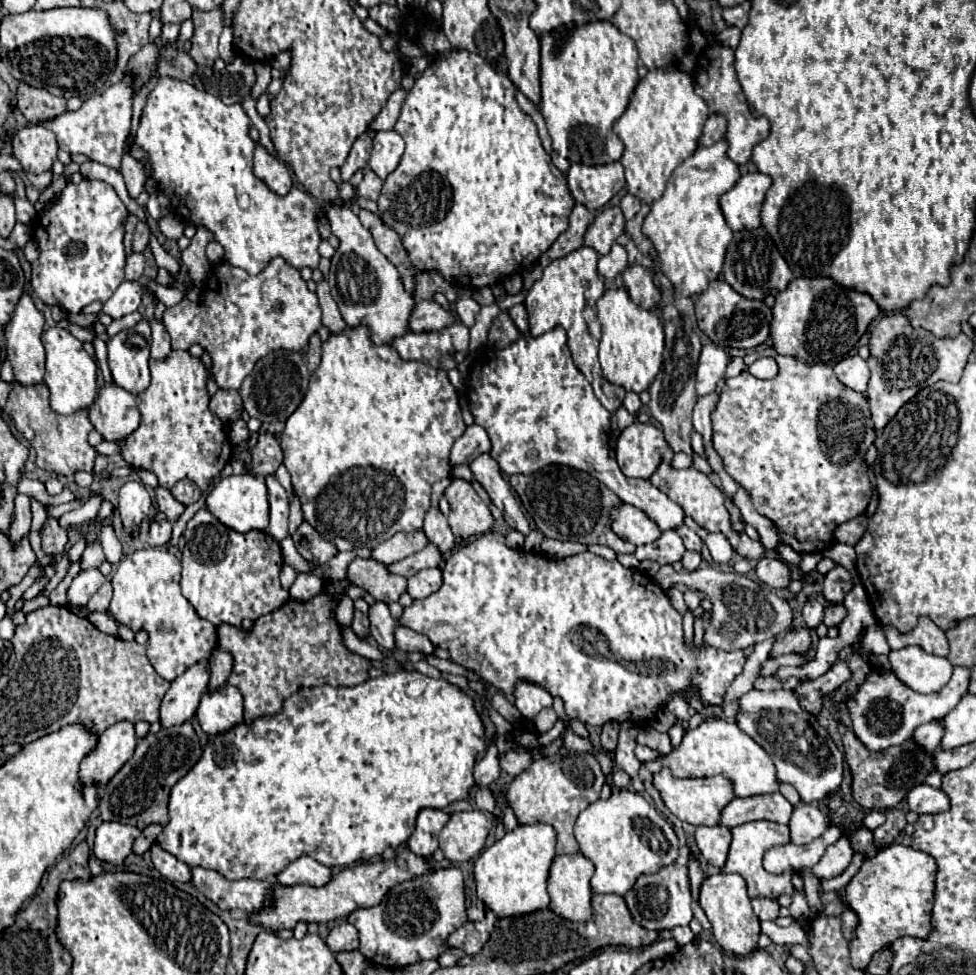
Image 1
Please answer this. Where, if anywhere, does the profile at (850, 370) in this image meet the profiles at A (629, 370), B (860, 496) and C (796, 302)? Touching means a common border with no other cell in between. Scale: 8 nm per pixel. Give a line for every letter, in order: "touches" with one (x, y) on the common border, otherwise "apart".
A: apart
B: touches (842, 382)
C: touches (839, 358)

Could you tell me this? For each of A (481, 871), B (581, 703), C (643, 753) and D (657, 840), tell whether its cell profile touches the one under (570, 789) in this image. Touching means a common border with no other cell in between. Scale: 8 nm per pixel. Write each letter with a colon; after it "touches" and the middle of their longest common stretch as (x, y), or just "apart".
A: touches (548, 824)
B: apart
C: apart
D: touches (575, 822)

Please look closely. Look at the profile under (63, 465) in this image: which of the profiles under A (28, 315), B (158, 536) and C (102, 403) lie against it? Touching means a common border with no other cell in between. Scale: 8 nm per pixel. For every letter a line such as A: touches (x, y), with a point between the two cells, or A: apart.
A: touches (27, 384)
B: apart
C: touches (89, 420)

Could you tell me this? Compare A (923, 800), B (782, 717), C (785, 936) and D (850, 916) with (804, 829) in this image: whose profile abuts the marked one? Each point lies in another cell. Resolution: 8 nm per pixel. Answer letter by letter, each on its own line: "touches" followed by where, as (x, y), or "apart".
A: apart
B: touches (810, 803)
C: apart
D: apart

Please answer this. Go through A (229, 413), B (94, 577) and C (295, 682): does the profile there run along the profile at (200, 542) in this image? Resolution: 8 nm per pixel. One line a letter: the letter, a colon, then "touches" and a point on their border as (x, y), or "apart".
A: apart
B: apart
C: touches (272, 611)

